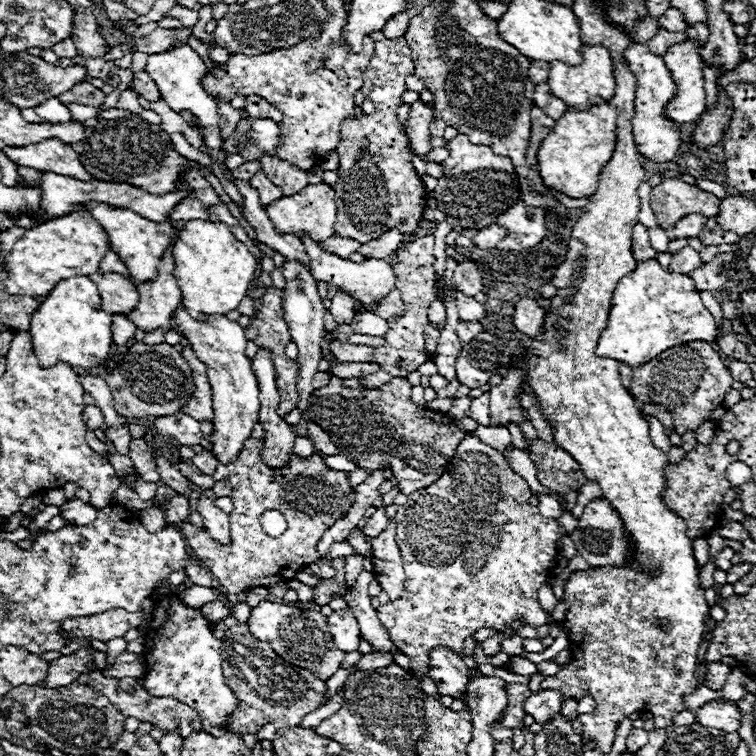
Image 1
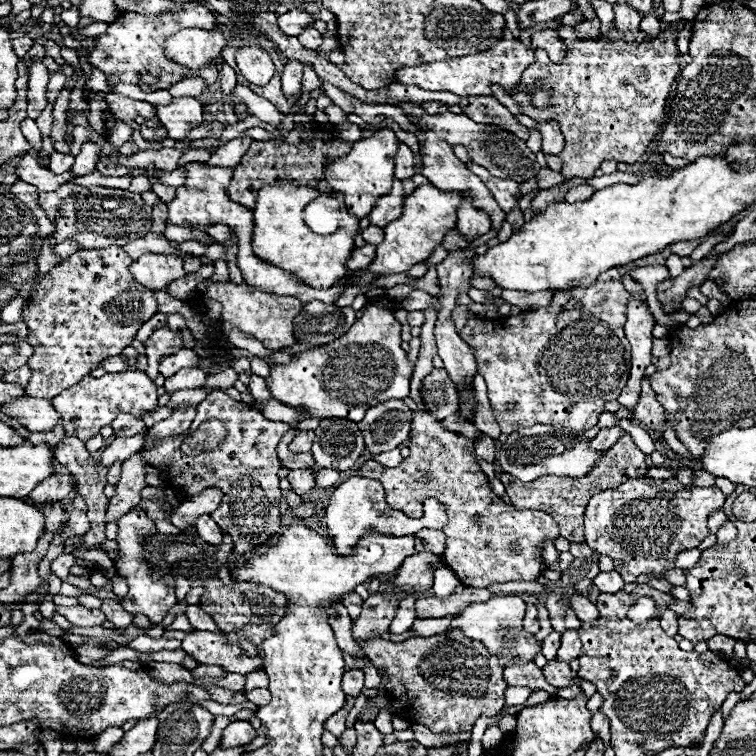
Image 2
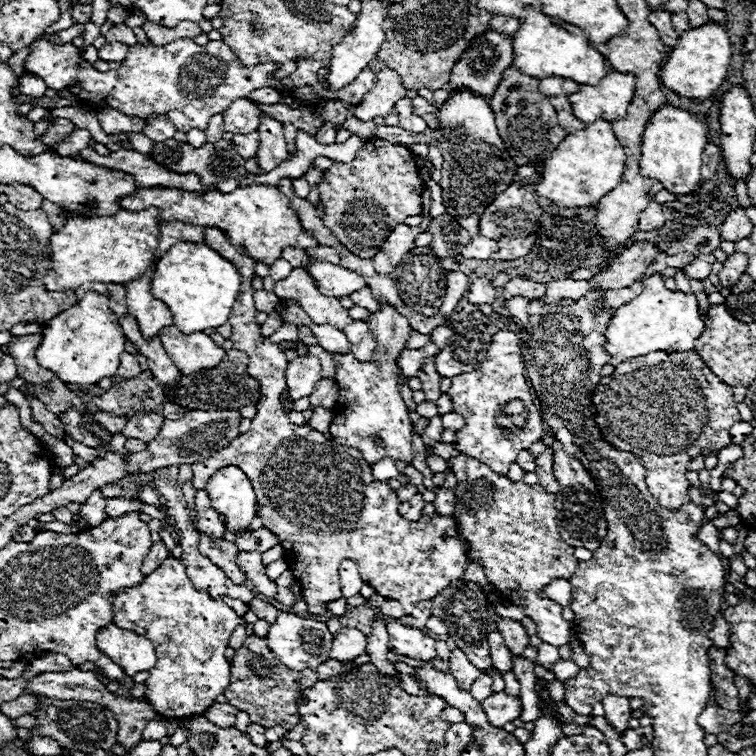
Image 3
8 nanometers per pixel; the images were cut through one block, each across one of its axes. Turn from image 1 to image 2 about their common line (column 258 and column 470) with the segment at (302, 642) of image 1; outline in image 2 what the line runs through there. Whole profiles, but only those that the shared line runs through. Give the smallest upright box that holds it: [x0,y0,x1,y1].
[446,594,540,668]

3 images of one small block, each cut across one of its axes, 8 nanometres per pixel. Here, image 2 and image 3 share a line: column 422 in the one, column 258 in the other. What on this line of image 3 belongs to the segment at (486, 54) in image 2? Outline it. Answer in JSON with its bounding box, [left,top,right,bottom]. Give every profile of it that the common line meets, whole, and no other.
[24,38,376,132]

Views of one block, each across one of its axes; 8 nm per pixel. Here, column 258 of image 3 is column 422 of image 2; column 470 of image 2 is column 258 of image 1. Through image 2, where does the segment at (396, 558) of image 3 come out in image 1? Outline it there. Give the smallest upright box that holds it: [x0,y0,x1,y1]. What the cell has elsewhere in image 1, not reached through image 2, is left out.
[178,438,354,594]

